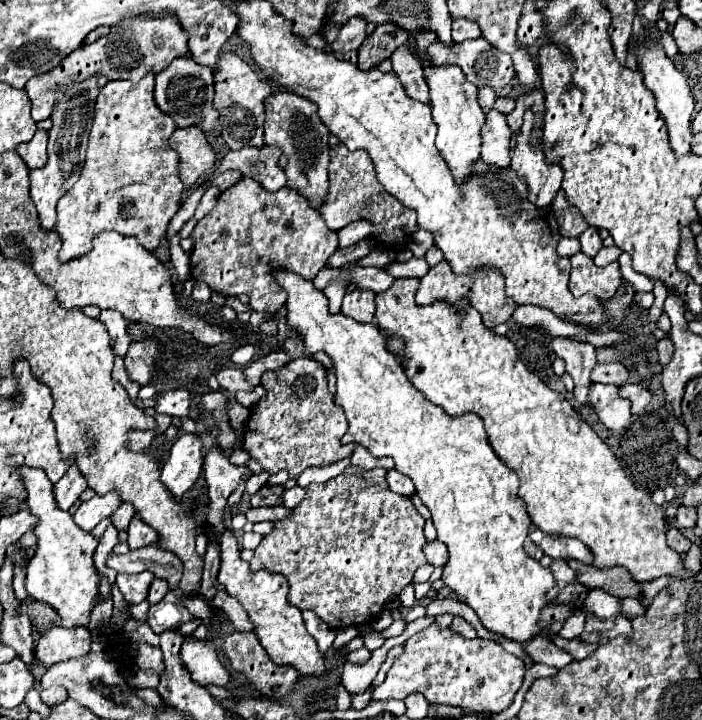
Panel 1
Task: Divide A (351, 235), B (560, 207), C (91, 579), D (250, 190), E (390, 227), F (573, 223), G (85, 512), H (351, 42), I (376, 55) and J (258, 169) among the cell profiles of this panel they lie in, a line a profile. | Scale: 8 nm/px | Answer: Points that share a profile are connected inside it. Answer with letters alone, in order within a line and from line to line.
A
B F
C
D
E
G
H
I
J

